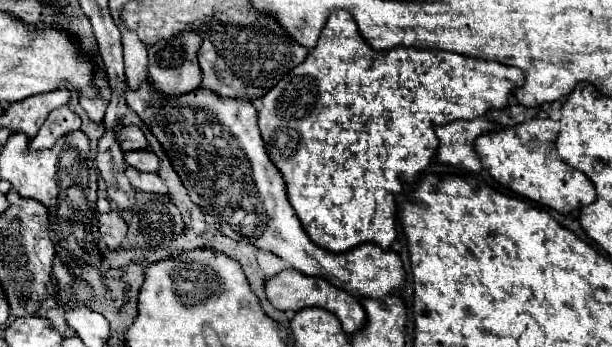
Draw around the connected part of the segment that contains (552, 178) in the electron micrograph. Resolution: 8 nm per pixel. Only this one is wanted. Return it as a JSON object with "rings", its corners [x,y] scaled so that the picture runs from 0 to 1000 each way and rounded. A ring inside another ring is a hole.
{"rings":[[[869,340],[853,357],[781,392],[775,409],[775,432],[788,478],[814,530],[833,542],[843,565],[873,576],[886,594],[925,617],[938,599],[967,588],[974,576],[974,553],[971,530],[961,519],[961,507],[954,507],[954,496],[935,484],[912,450],[905,415],[912,380],[915,352],[899,340]]]}

